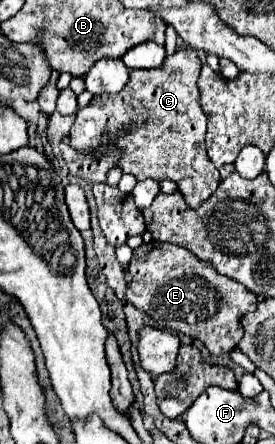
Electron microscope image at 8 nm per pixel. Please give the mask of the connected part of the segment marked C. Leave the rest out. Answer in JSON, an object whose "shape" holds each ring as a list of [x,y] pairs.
{"shape":[[[193,48],[177,50],[175,54],[167,56],[159,68],[131,70],[129,82],[119,94],[115,96],[99,94],[89,102],[89,106],[77,110],[77,118],[69,132],[69,146],[91,158],[101,158],[105,148],[101,146],[101,138],[103,132],[107,132],[115,148],[121,152],[117,166],[123,170],[123,174],[133,174],[137,180],[147,180],[147,178],[173,180],[179,192],[185,196],[187,206],[191,210],[199,208],[201,202],[205,202],[209,196],[215,194],[221,182],[217,168],[211,166],[205,152],[207,116],[199,106],[199,86],[197,86],[199,70],[201,70],[201,60],[197,58],[197,52]]]}

